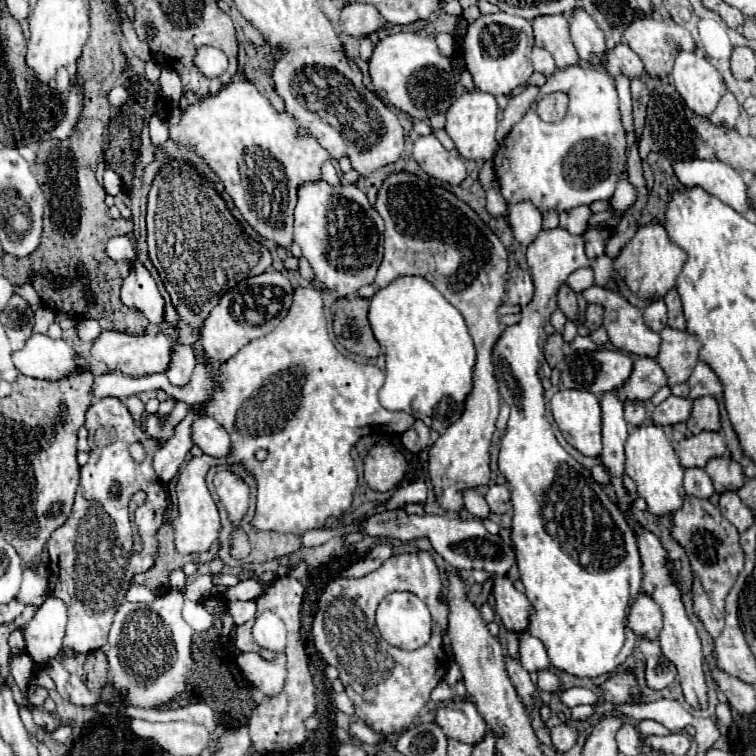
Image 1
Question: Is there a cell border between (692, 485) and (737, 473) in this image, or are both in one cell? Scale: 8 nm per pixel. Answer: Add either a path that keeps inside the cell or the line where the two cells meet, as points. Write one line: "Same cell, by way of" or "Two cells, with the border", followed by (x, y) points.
Two cells, with the border (704, 469), (705, 472), (709, 475), (709, 478), (711, 478), (711, 480), (713, 481), (713, 486), (715, 487), (716, 492)

